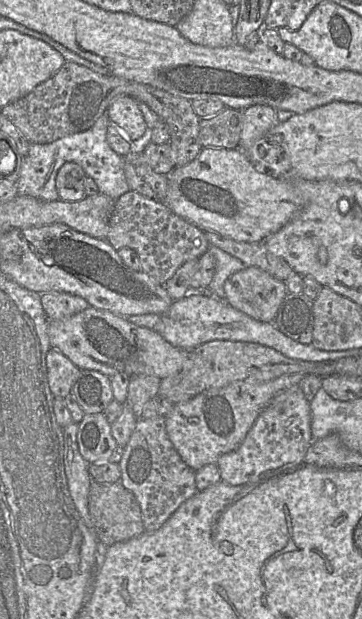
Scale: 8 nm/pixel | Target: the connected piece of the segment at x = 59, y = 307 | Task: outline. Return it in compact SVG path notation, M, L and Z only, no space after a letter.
M47 292L41 294L42 309L49 320L63 320L88 308L82 297L63 293Z

